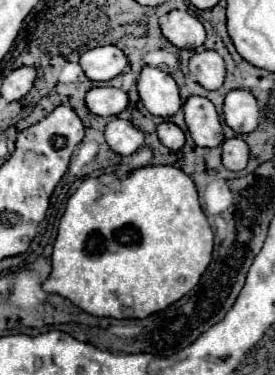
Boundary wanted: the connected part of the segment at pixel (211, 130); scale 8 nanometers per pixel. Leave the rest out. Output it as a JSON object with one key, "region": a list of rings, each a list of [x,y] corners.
{"region":[[[189,97],[183,105],[185,123],[199,147],[217,147],[223,143],[223,127],[215,105],[205,97]]]}

